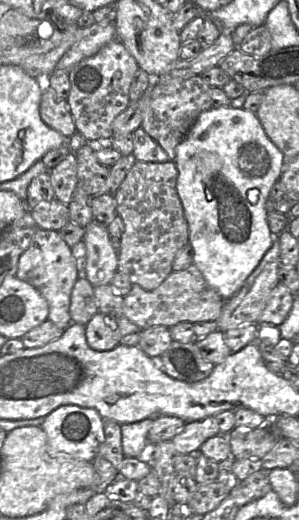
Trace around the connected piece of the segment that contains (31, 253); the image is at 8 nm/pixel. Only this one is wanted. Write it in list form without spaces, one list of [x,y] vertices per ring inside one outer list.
[[[42,228],[37,230],[31,244],[19,258],[16,276],[35,287],[46,298],[50,321],[63,328],[71,324],[71,293],[79,274],[71,247],[64,241],[59,231]]]

